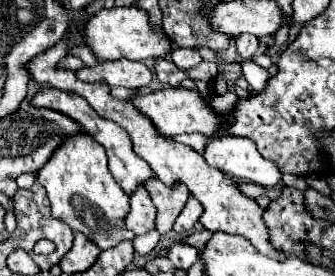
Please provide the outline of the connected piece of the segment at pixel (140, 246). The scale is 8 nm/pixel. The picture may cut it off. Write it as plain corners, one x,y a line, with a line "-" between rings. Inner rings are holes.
151,229
149,233
145,233
145,235
135,237
135,239
133,239
135,251
137,251
139,255
149,255
149,253
153,253
153,251
155,251
155,247
157,247
159,239
161,239
161,237
159,237
159,233
155,233
153,229

